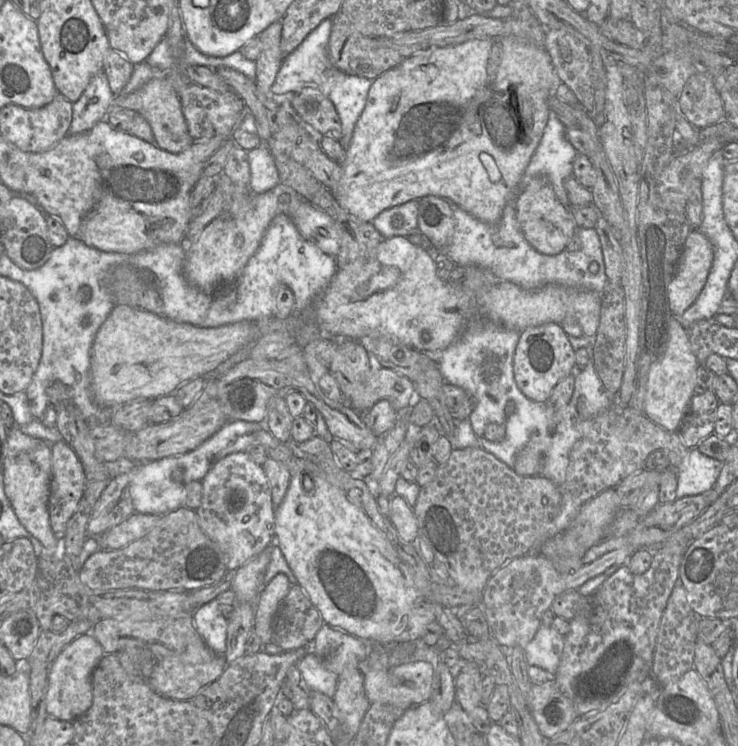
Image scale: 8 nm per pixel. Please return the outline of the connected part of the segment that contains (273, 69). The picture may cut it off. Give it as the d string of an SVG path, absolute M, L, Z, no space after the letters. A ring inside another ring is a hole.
M281 20L275 21L258 36L261 43L261 53L255 61L255 84L258 92L265 96L270 96L271 86L284 59L280 47L281 31Z

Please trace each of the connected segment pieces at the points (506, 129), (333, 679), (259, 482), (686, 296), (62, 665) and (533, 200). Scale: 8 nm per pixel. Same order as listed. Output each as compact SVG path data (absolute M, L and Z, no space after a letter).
M513 35L473 39L454 46L433 48L404 58L399 65L372 81L367 102L355 125L351 143L345 150L345 159L340 165L341 179L336 191L332 193L343 209L364 222L372 222L386 209L433 195L446 199L449 203L454 203L485 223L496 224L501 219L504 207L512 199L512 191L519 183L542 140L551 112L548 99L551 95L556 94L559 84L564 83L557 77L546 49Z
M306 653L297 663L297 668L308 691L319 691L333 699L338 675L323 667L313 653Z
M247 452L218 460L202 479L202 502L196 509L202 531L221 549L229 572L275 543L275 513L271 486L263 468Z
M697 229L691 230L668 286L669 306L674 316L682 315L699 296L706 283L713 257L710 241Z
M91 633L77 637L59 653L48 670L45 697L48 716L72 722L91 707L93 701L92 673L104 655L102 646Z
M545 175L535 176L516 199L516 217L527 242L539 253L557 255L566 247L576 230L569 211L556 198L552 185Z

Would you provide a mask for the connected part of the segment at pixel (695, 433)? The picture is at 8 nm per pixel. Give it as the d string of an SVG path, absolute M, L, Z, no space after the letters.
M715 392L695 393L679 429L688 449L697 448L706 437L714 434L716 411L720 404Z

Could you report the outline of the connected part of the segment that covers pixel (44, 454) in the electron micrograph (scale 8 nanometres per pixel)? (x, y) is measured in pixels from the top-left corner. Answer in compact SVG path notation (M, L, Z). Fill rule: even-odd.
M18 426L8 429L6 436L6 456L3 463L4 492L22 526L46 549L48 556L60 556L59 540L55 537L49 519L48 499L51 479L51 445L44 440L25 434Z

